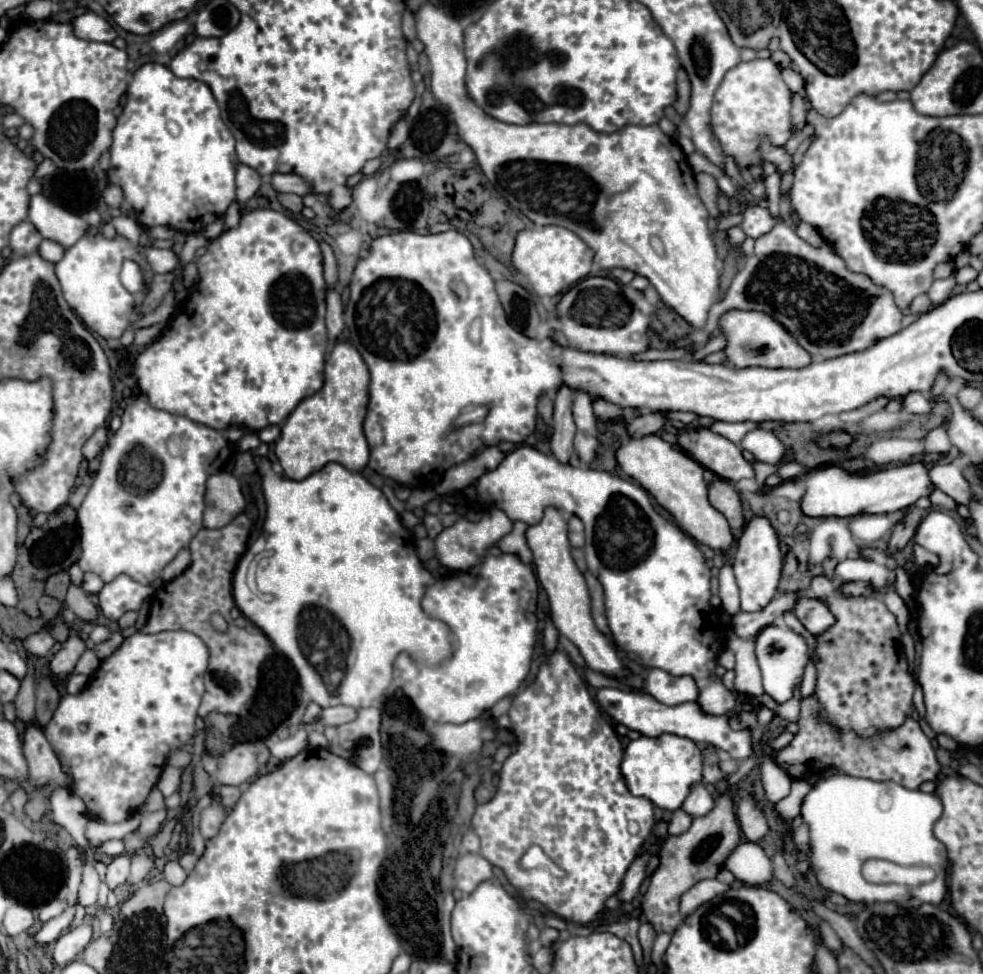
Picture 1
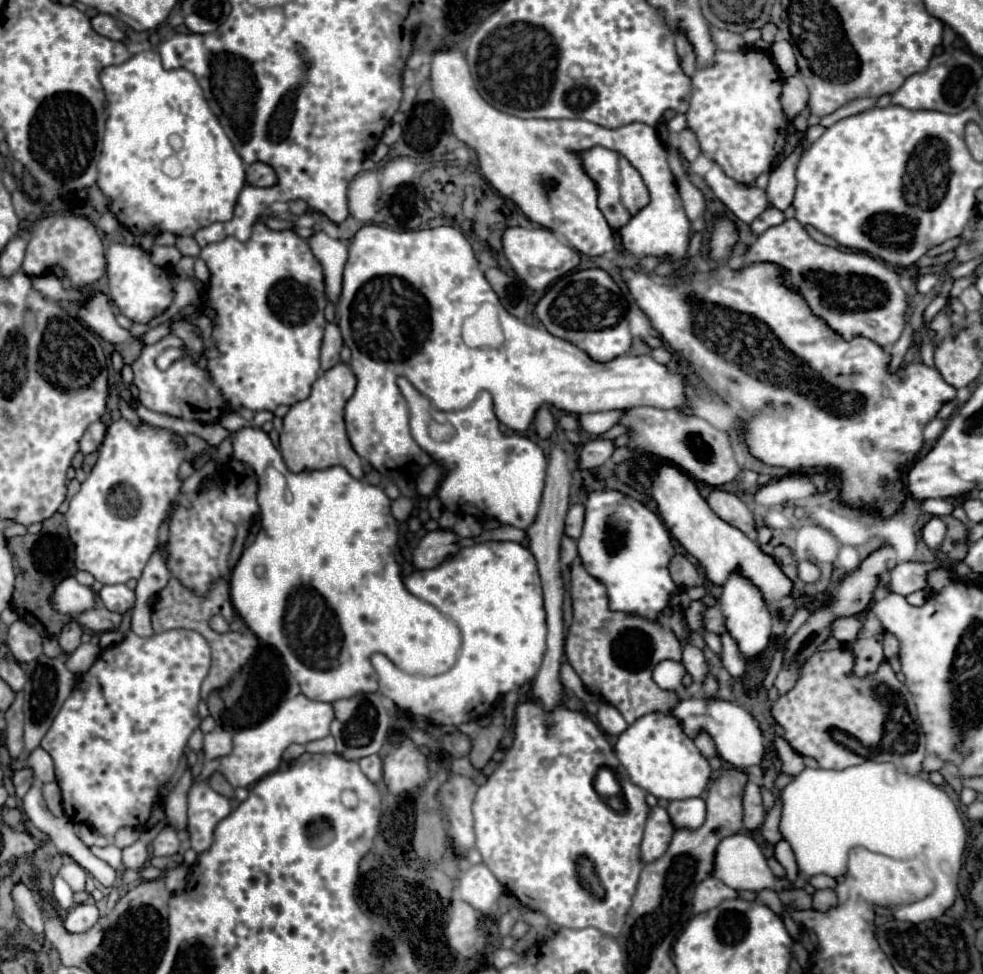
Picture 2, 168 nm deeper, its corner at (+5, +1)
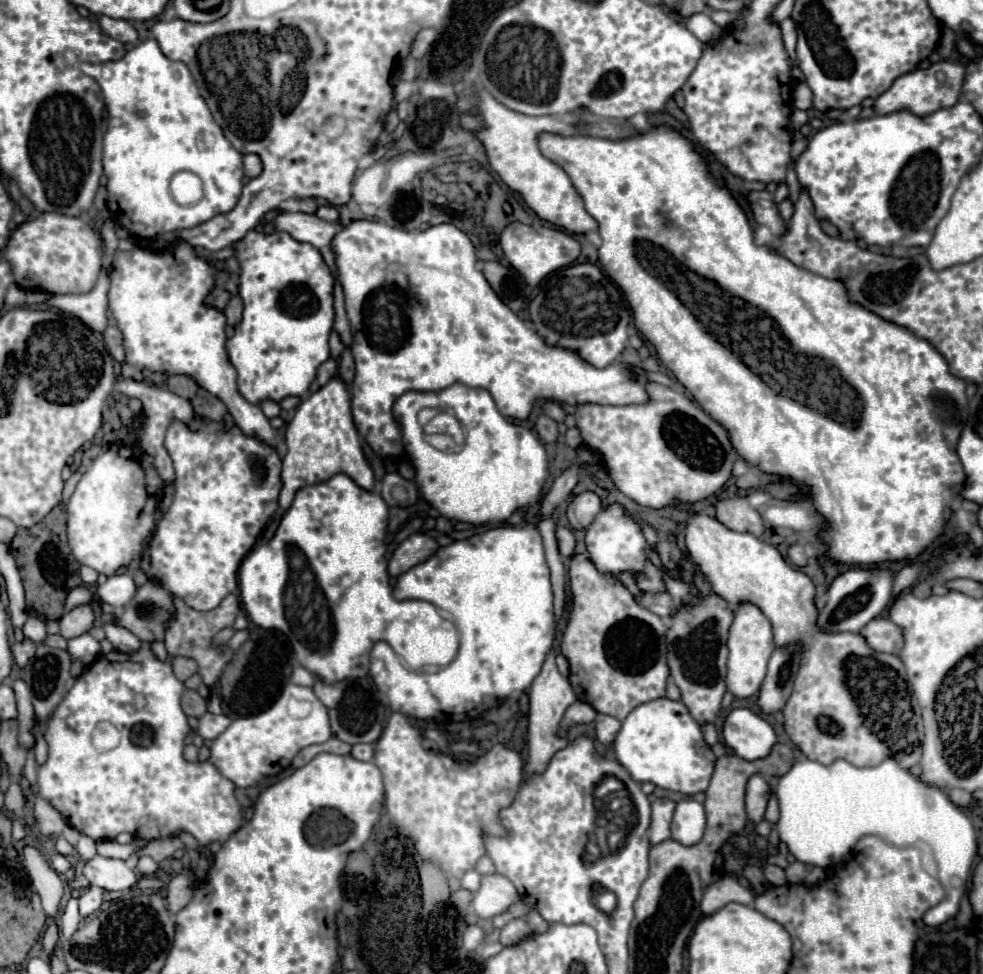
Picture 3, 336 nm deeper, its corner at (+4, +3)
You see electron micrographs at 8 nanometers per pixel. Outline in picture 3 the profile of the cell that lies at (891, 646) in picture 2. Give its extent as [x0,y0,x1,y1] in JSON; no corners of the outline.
[858,618,902,654]

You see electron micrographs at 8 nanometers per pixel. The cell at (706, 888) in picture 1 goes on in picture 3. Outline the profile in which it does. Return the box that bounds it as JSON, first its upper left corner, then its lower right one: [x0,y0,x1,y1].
[700,876,754,914]

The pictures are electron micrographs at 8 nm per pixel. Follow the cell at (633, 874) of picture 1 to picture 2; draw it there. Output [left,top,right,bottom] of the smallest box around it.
[641,806,673,862]

